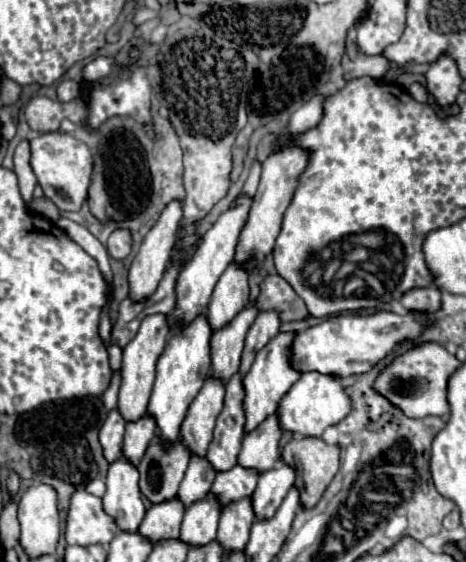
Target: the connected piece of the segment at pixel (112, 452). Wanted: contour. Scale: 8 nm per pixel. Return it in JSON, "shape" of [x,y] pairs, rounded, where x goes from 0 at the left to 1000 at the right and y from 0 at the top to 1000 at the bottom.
{"shape":[[[249,728],[236,731],[232,746],[223,749],[223,756],[215,763],[215,788],[219,788],[223,813],[232,824],[245,824],[245,817],[253,817],[253,810],[262,806],[266,760],[270,760],[270,753],[258,742],[258,735]]]}

